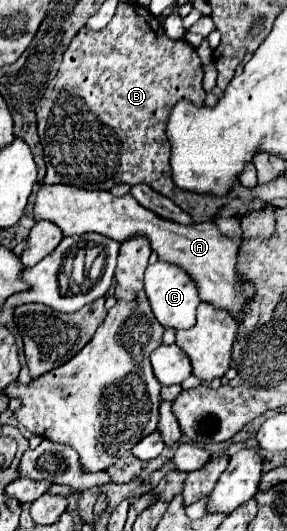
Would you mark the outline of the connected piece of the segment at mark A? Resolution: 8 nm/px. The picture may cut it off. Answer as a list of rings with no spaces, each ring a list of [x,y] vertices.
[[[44,184],[36,196],[34,218],[54,222],[56,226],[60,226],[64,236],[98,232],[116,242],[124,242],[134,236],[144,236],[148,238],[152,250],[158,254],[162,262],[180,266],[192,278],[204,302],[228,310],[234,318],[242,316],[244,298],[240,298],[238,294],[244,294],[244,286],[236,286],[236,270],[234,270],[238,244],[232,244],[232,240],[224,240],[218,228],[210,222],[184,226],[172,220],[158,218],[148,208],[140,206],[130,194],[116,198],[108,190],[84,190],[68,184],[56,184],[56,186]]]

